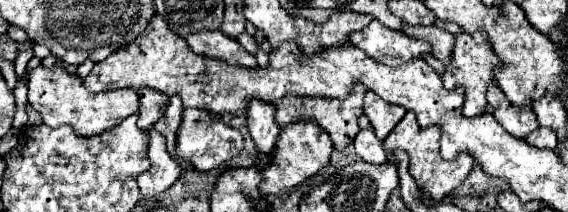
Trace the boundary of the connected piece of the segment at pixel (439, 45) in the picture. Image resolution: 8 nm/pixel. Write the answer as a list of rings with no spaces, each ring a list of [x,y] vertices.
[[[404,24],[402,32],[408,34],[410,38],[430,42],[434,56],[444,64],[450,62],[450,52],[454,48],[454,36],[450,32],[444,32],[444,30],[436,28],[434,24],[432,26],[416,26],[416,28],[410,24]]]

